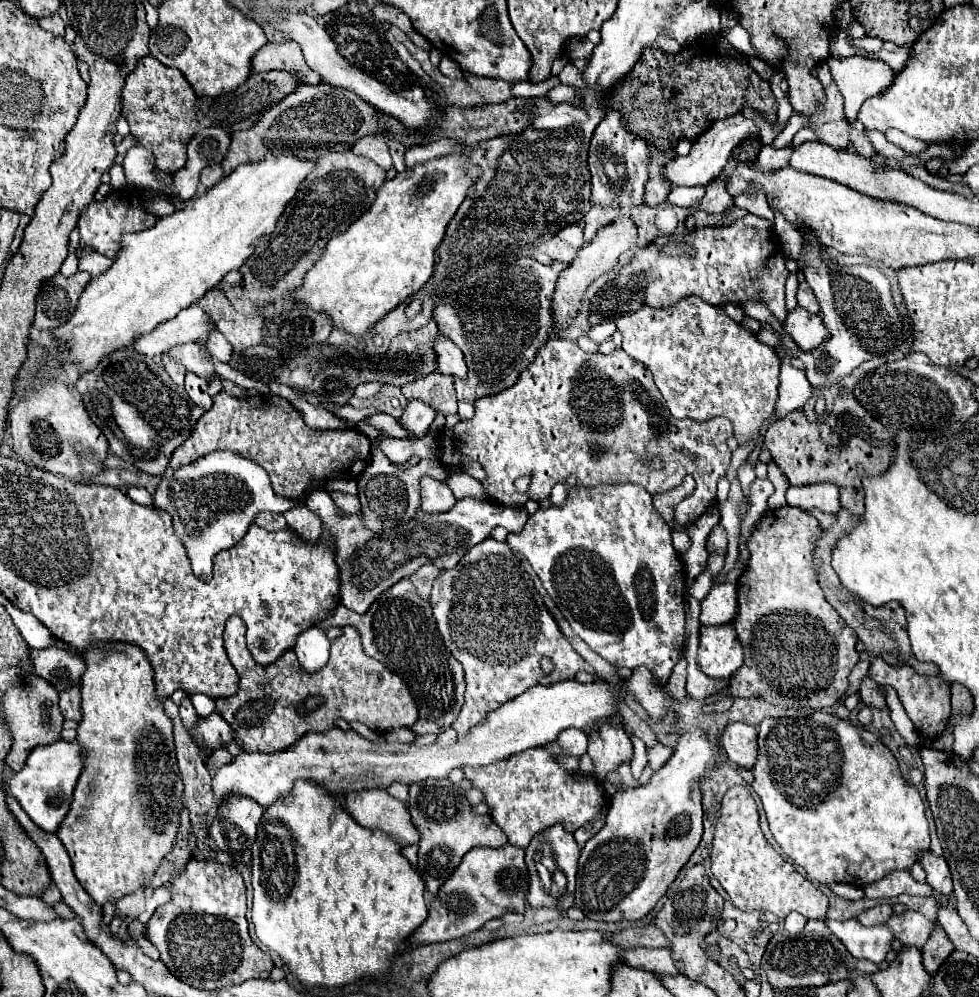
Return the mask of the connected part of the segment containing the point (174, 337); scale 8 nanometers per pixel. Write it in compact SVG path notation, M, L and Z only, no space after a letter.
M194 303L188 309L182 309L174 319L160 323L152 333L140 335L134 341L134 347L138 353L156 357L180 343L206 341L212 329L214 323L210 323L208 315Z

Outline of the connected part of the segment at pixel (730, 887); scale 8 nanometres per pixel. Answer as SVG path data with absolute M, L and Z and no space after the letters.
M734 785L726 791L712 839L712 875L740 911L770 911L782 919L790 911L798 911L806 919L824 919L828 897L772 849L760 829L758 817L758 807L748 787Z

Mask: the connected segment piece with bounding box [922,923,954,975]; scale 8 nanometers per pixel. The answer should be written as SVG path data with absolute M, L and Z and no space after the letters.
M938 923L938 931L934 931L934 935L930 935L930 939L926 941L926 947L922 947L922 959L924 959L926 971L930 975L934 975L938 971L938 967L946 961L950 951L954 951L954 945L948 939L948 935L944 933L942 925Z

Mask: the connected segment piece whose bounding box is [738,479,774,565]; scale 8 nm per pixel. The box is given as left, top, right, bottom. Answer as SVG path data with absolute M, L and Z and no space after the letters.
M754 479L752 485L750 485L750 497L748 497L748 511L744 513L742 517L742 523L740 523L740 555L738 559L742 559L742 565L746 565L746 559L750 559L750 553L748 553L748 539L756 527L756 523L762 519L764 511L768 509L768 497L774 493L774 487L770 483L770 479Z

